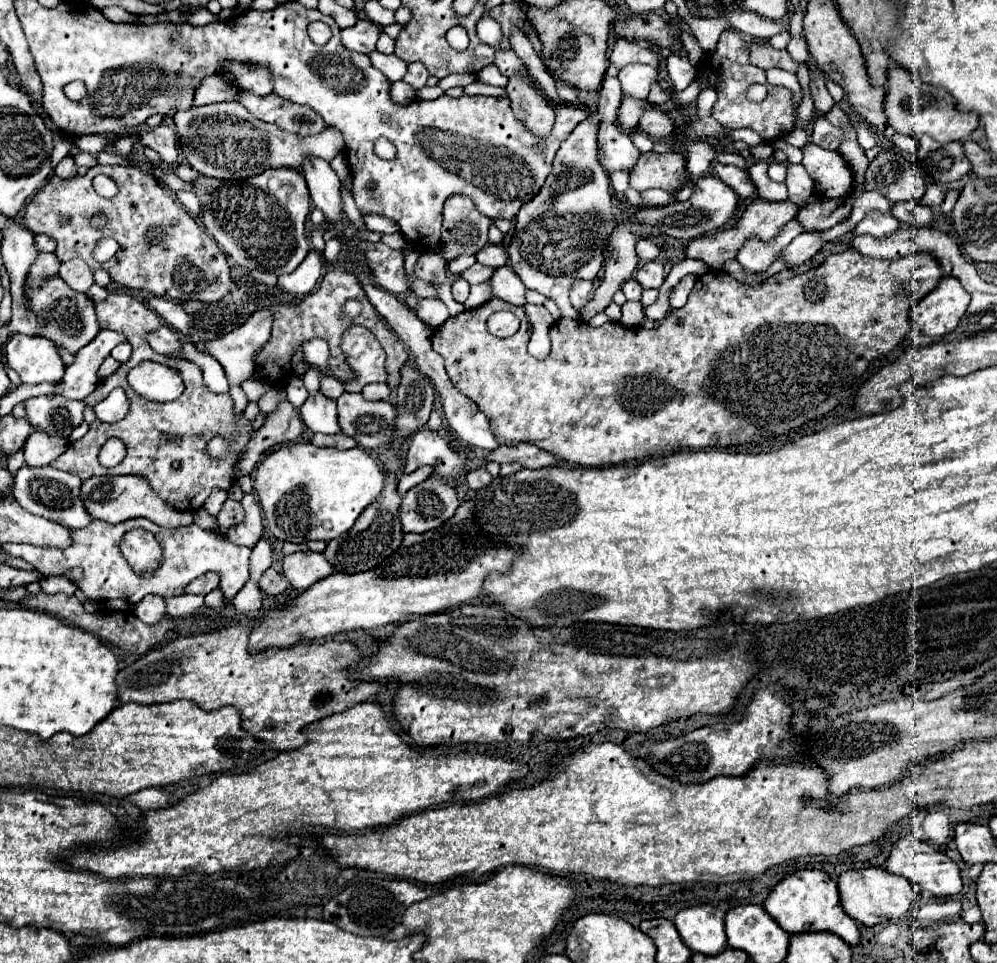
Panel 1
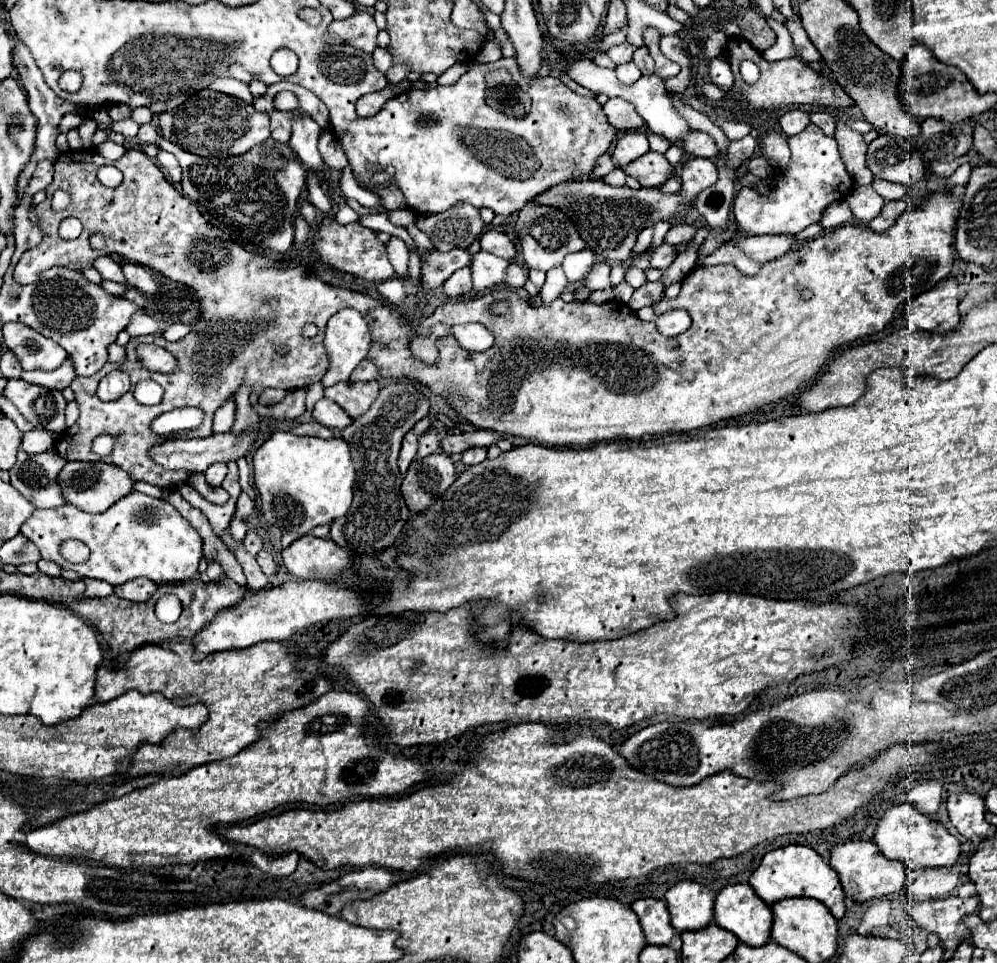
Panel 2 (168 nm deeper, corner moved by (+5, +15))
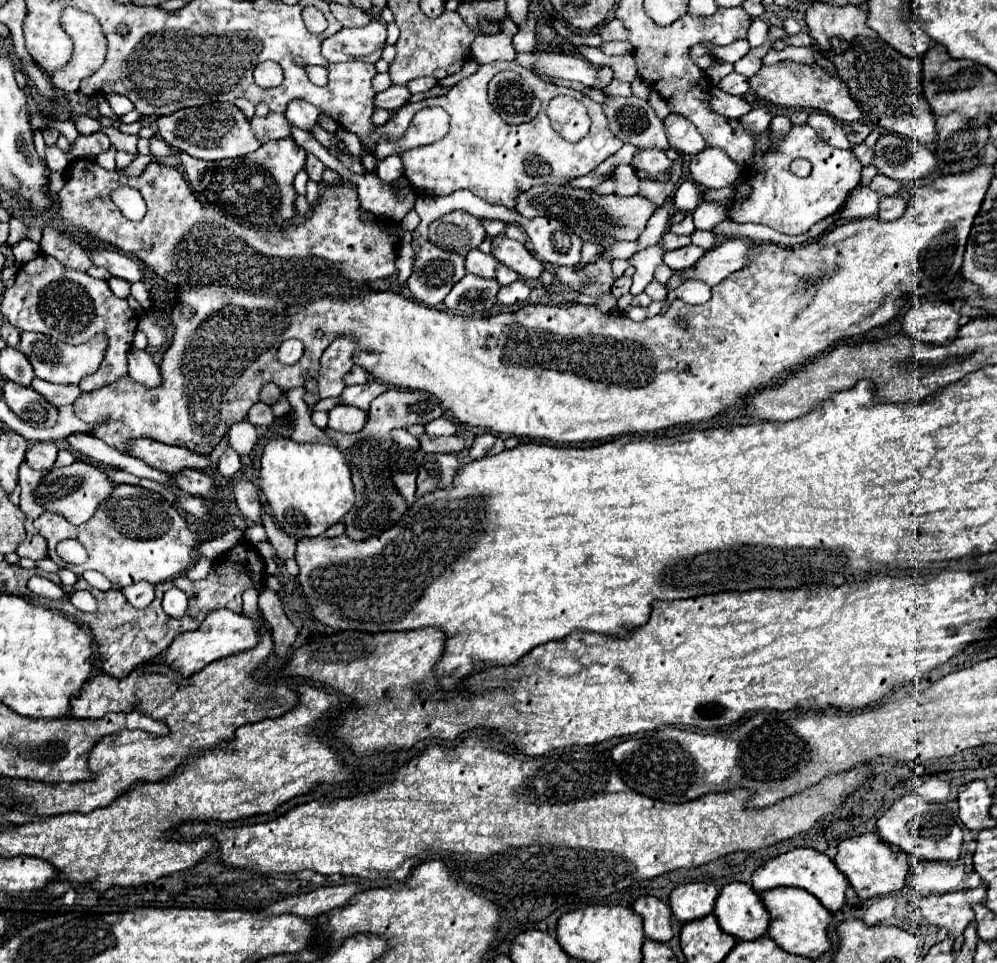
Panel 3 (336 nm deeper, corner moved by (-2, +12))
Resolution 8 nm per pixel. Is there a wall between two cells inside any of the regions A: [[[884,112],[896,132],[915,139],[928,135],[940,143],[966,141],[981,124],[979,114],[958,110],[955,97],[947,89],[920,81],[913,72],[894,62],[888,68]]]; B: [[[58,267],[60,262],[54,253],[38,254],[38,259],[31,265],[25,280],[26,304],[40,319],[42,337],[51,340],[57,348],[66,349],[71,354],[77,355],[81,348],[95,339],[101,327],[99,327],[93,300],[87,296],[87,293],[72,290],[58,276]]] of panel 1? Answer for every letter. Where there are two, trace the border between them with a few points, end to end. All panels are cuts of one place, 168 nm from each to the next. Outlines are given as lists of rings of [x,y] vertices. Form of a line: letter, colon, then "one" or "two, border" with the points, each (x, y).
A: one
B: one

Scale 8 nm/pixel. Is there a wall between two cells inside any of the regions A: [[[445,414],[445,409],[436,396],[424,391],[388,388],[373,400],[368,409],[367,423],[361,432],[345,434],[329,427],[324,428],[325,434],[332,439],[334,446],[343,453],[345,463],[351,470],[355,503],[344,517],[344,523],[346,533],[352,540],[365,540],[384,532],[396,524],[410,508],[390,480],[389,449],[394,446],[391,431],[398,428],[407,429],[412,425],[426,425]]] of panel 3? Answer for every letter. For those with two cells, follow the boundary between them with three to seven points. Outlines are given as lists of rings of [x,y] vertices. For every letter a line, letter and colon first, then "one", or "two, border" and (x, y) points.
A: one

